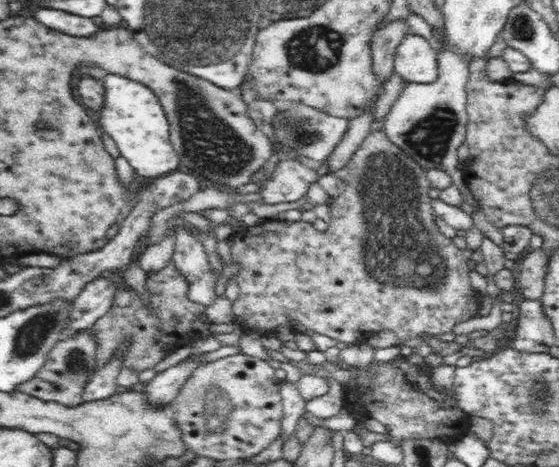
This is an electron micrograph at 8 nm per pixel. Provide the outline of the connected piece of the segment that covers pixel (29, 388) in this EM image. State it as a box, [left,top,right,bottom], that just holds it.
[16,329,96,407]

